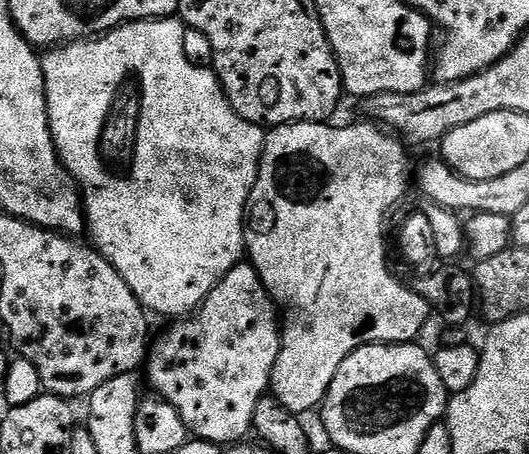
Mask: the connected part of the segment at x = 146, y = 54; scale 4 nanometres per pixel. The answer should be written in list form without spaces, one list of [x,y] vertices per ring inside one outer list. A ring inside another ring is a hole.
[[[176,17],[147,18],[144,22],[127,22],[124,26],[117,26],[100,36],[66,41],[50,49],[46,54],[49,55],[41,58],[41,71],[45,77],[45,99],[49,109],[49,127],[53,133],[53,143],[67,172],[73,175],[77,185],[81,187],[87,228],[91,234],[93,232],[92,241],[96,249],[104,254],[105,259],[119,272],[119,276],[123,276],[123,280],[135,291],[137,299],[141,301],[146,311],[162,310],[169,320],[194,313],[202,300],[221,283],[223,276],[227,276],[227,272],[231,272],[231,268],[235,268],[238,262],[246,257],[245,216],[249,209],[249,197],[257,183],[266,131],[254,122],[243,120],[243,116],[235,113],[216,73],[208,65],[198,65],[192,61],[187,53],[187,27]],[[126,71],[138,71],[145,81],[145,88],[143,88],[143,94],[146,94],[145,119],[141,125],[141,154],[137,154],[135,159],[137,170],[133,170],[133,178],[109,178],[109,174],[105,174],[105,166],[101,166],[101,158],[97,158],[97,130],[101,130],[101,118],[105,118],[105,110],[109,110],[109,102],[112,102],[117,83],[121,81],[122,74]]]

